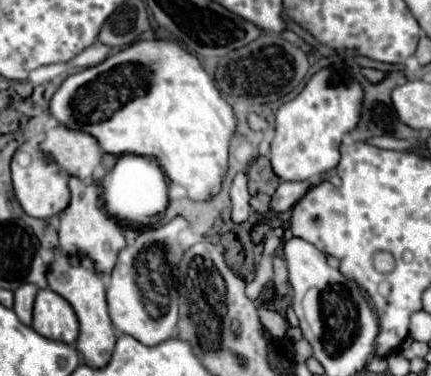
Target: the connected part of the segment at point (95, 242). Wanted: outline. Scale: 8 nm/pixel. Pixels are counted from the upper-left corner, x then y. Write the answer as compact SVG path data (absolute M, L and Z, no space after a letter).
M70 177L70 193L72 201L66 211L60 213L60 249L70 255L72 263L80 263L84 257L92 259L94 269L98 273L110 273L114 269L118 251L126 247L126 239L122 237L122 229L116 225L112 217L106 215L100 201L98 185L84 185L80 179Z

